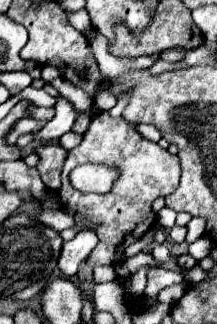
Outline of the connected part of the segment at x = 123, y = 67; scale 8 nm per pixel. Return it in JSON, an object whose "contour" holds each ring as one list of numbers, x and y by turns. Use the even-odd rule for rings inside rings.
{"contour":[[95,31,91,35,91,49,93,49,93,55,97,57,99,69,106,80,115,79,130,69,147,69,155,63,149,55,133,58,113,57,109,53,107,45,103,45,103,41,95,39]]}

